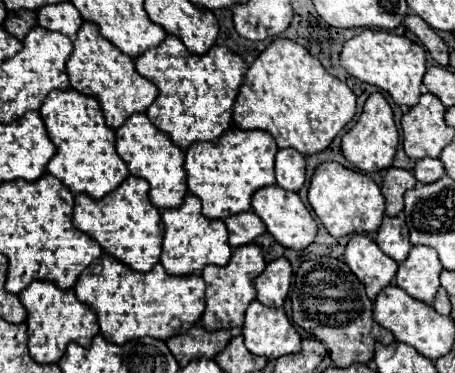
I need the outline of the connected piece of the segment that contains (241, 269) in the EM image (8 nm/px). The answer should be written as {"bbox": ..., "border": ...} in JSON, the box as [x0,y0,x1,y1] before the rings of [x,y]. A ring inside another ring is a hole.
{"bbox":[202,244,266,330],"border":[[[244,244],[244,248],[234,248],[232,258],[226,266],[214,266],[214,264],[206,266],[202,270],[202,278],[206,282],[206,310],[202,314],[202,326],[206,330],[240,328],[248,304],[256,298],[252,278],[256,278],[264,268],[266,262],[256,244]]]}

